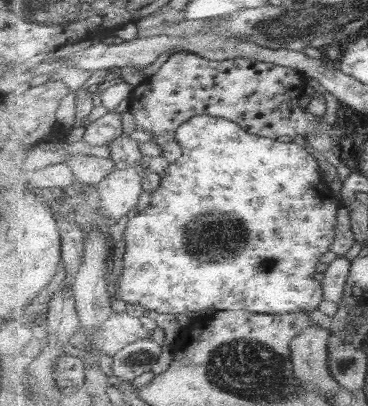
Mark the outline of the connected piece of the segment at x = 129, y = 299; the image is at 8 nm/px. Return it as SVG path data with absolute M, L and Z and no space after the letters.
M199 115L192 117L189 121L186 121L184 125L180 126L177 130L177 141L181 144L183 149L183 155L173 163L169 163L168 167L165 169L161 176L160 186L154 190L151 194L151 203L143 211L136 214L134 217L128 220L126 228L124 230L124 240L125 240L125 251L123 255L124 266L122 266L122 272L118 276L118 280L113 282L112 287L114 291L112 292L112 298L121 299L126 303L139 304L144 309L149 309L155 311L156 313L164 314L184 314L184 312L196 312L199 310L206 310L206 308L214 308L216 311L228 311L228 310L249 310L253 313L258 314L288 314L288 313L302 313L306 311L311 311L313 309L318 309L320 302L325 300L325 287L322 286L322 282L319 280L314 280L316 276L316 266L320 264L320 256L326 254L334 243L334 234L336 234L336 214L338 214L338 208L340 208L340 202L337 201L332 190L328 187L328 184L324 181L324 177L320 174L320 168L318 167L318 162L316 158L304 150L304 146L301 140L289 140L289 139L276 139L263 137L262 135L252 134L247 131L245 127L240 126L237 122L232 122L230 119L212 117L209 115Z

